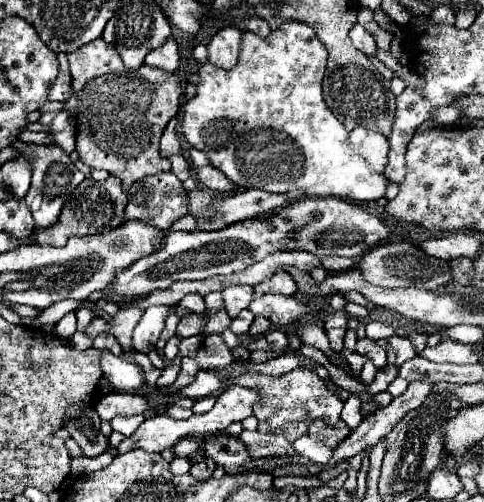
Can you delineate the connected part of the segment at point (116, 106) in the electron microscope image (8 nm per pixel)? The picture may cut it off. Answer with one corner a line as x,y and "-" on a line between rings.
101,37
79,51
73,51
69,57
69,69
73,75
71,97
63,103
63,111
67,111
77,129
77,153
79,159
91,169
105,169
111,175
123,181
125,191
139,179
147,175
157,175
171,169
171,163
159,155
159,139
167,123
177,115
181,103
181,79
175,73
165,73
153,67
139,67
135,71
127,69
119,59
119,53
105,43

